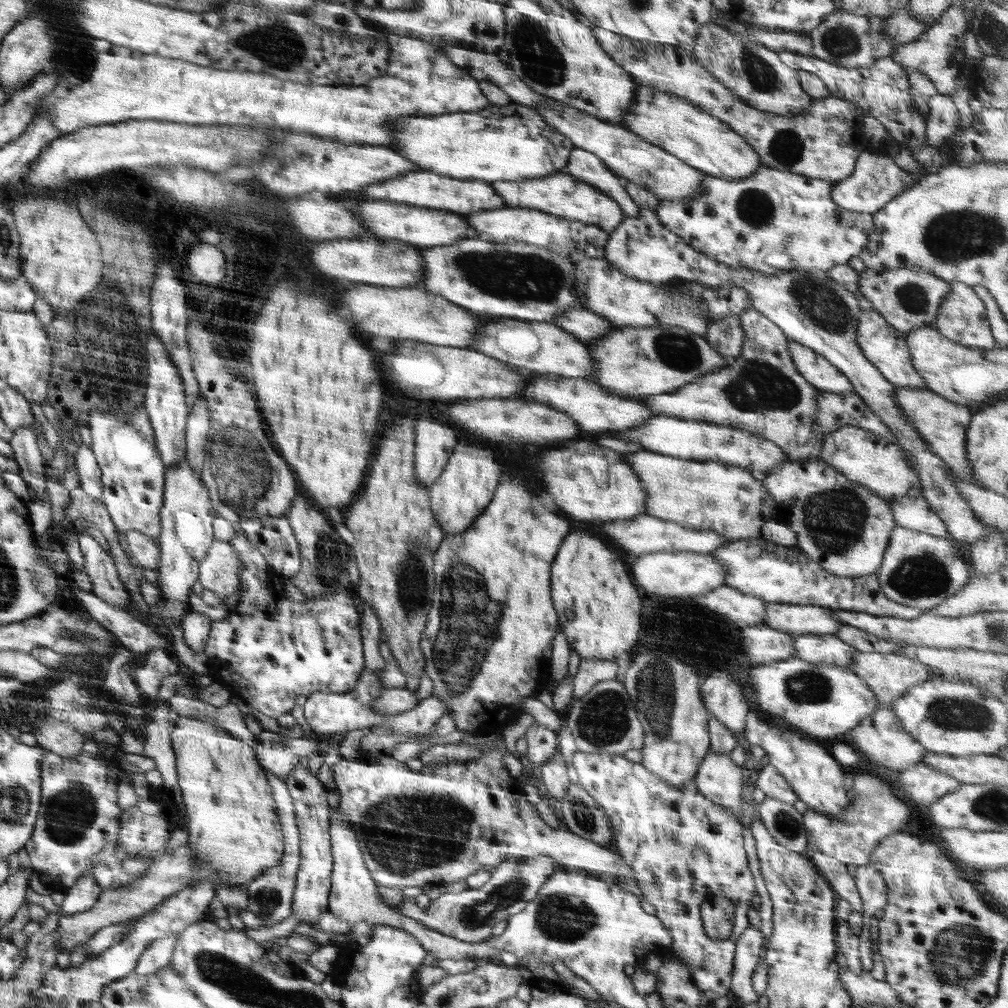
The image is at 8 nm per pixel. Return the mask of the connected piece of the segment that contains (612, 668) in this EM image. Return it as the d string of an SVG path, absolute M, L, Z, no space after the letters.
M581 659L578 672L574 676L573 699L588 693L598 682L616 678L618 664L610 659Z

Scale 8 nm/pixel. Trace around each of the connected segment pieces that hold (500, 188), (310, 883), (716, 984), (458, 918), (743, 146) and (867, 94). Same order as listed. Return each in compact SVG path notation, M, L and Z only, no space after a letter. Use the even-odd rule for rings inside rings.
M564 172L540 178L524 178L524 180L518 181L492 181L490 185L504 199L504 204L508 207L541 210L562 219L596 225L608 233L612 233L625 217L622 207L610 195L600 191L598 187Z
M300 756L297 764L283 781L294 802L296 822L299 830L300 865L296 876L296 888L292 900L292 911L298 916L298 924L304 922L312 926L328 910L328 895L330 895L333 859L331 856L331 838L329 835L330 809L327 794L317 776L310 770L309 758Z
M577 751L572 756L572 766L578 773L579 786L606 811L613 834L613 849L623 858L623 862L634 870L641 897L655 906L655 915L672 936L670 952L688 965L692 981L711 1003L726 997L734 970L736 941L750 925L747 912L752 897L756 894L756 884L744 851L740 814L705 798L697 790L694 781L681 788L673 788L668 782L649 772L641 763L627 760L623 754L590 754ZM718 891L732 901L736 914L733 926L735 932L732 932L726 941L708 938L701 919L702 903Z
M550 856L526 858L522 862L508 860L492 869L490 880L478 888L468 888L459 893L447 891L432 900L424 910L416 905L414 897L404 898L400 905L392 908L446 936L467 943L479 943L490 939L493 925L518 914L528 902L534 900L540 886L554 872L562 869L562 865Z
M642 84L636 85L636 100L622 116L624 128L657 147L662 147L666 152L682 159L682 162L716 178L744 180L756 174L758 168L762 168L762 161L754 147L748 145L742 135L734 132L719 118L700 110L692 102L676 94L660 92Z
M780 51L778 58L795 71L806 70L819 76L832 96L853 102L858 108L879 120L895 143L904 146L910 152L917 152L920 146L926 144L927 115L914 107L907 70L891 57L875 60L869 67L854 68L830 64L812 54L804 55L798 52Z

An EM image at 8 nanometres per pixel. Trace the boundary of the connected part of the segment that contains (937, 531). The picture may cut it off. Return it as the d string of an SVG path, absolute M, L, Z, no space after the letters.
M896 496L889 500L896 525L947 538L948 527L922 496Z

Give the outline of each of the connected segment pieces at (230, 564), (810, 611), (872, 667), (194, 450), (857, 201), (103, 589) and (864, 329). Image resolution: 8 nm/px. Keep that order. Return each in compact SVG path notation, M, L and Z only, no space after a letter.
M214 538L199 564L198 582L225 599L240 588L242 568L244 563L240 561L240 555L232 543Z
M767 603L763 624L793 635L834 634L843 624L832 614L830 607Z
M858 651L858 654L852 656L852 664L848 664L848 669L866 681L866 686L870 687L876 695L878 706L889 707L894 700L906 694L906 691L914 685L933 676L932 669L928 665L898 653L882 654L881 652Z
M200 392L200 397L192 405L185 428L186 457L190 467L200 475L200 478L202 478L204 457L206 457L205 446L210 430L210 409L206 407L204 398Z
M878 148L872 151L862 151L857 158L854 172L848 178L835 182L830 197L834 203L846 210L875 213L890 200L894 200L898 194L914 186L917 183L916 178L918 175L900 169L894 163L892 155L888 154L888 150Z
M76 526L78 541L84 558L85 573L90 577L92 592L98 598L127 609L130 602L128 591L119 579L116 563L112 555L84 530L83 526Z
M858 296L857 300L861 309L860 316L858 316L858 345L864 353L864 357L878 368L883 378L896 386L920 388L920 390L927 388L926 383L924 383L925 379L913 366L905 335L894 330L893 326L886 322L886 319L874 309L870 300L864 296Z

